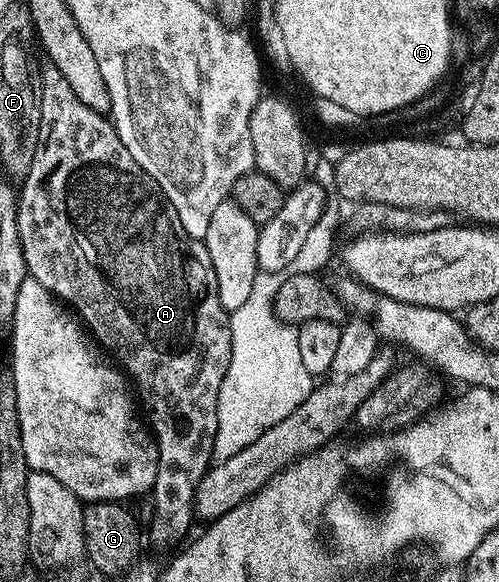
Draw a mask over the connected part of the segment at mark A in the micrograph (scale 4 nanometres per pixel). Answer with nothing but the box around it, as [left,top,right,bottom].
[16,62,232,548]

